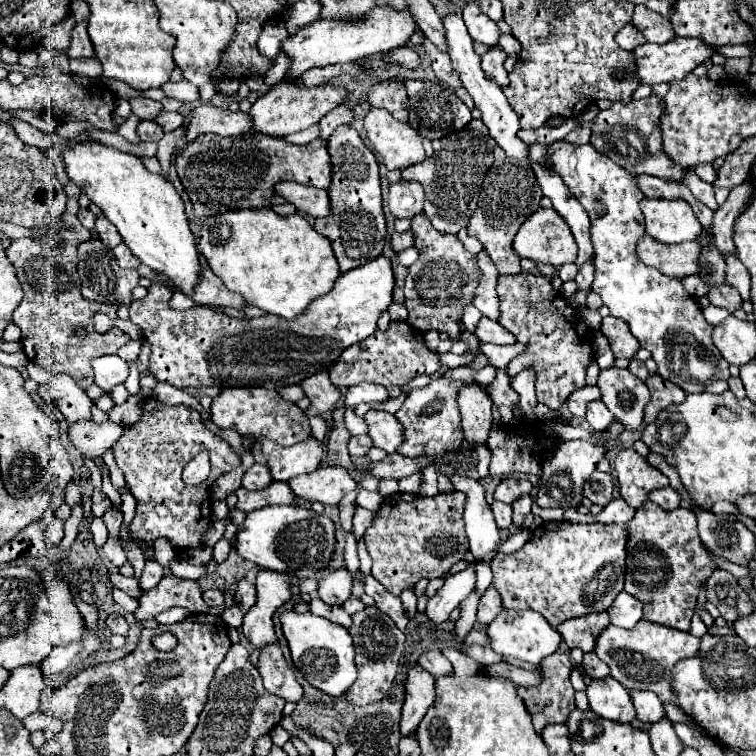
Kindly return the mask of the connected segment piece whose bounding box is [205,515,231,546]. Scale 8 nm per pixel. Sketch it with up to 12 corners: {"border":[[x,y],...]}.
{"border":[[231,515],[221,522],[211,522],[205,544],[215,546],[223,538],[226,525],[231,523]]}

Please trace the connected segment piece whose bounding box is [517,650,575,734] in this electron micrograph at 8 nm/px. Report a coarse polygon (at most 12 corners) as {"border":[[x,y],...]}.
{"border":[[555,652],[541,662],[543,682],[517,686],[535,730],[559,724],[575,708],[571,660]]}

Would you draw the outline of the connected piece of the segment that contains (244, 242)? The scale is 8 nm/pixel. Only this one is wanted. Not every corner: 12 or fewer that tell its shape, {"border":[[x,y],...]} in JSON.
{"border":[[217,214],[197,246],[229,290],[285,320],[339,276],[299,214]]}

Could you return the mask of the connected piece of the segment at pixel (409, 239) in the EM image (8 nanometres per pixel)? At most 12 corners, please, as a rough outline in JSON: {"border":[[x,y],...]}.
{"border":[[413,232],[391,236],[395,252],[413,246]]}

